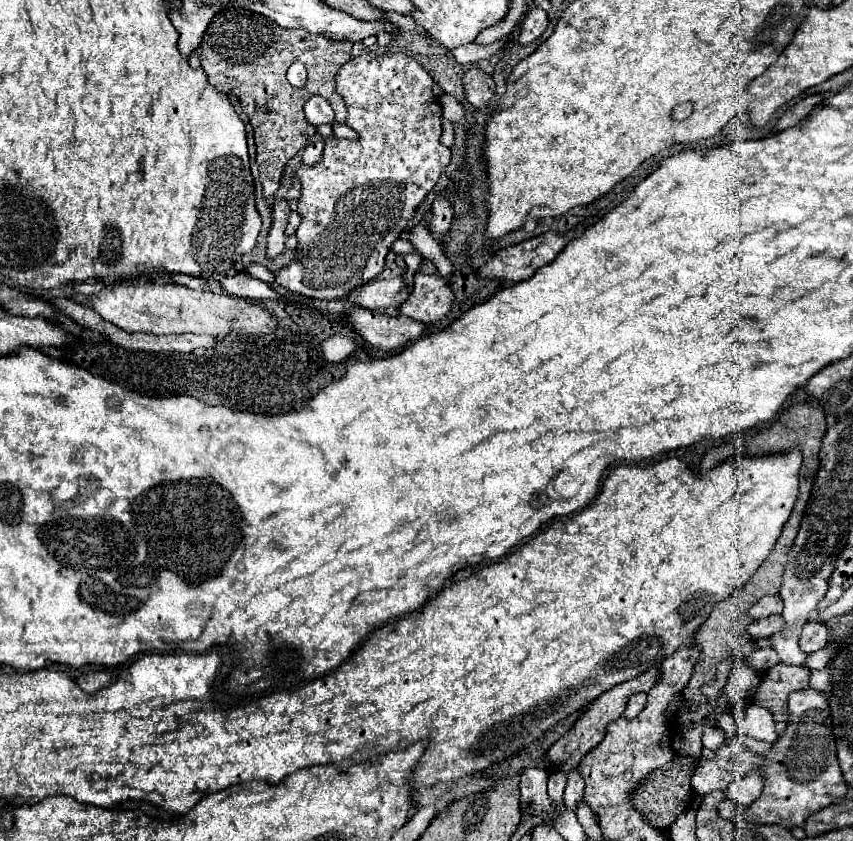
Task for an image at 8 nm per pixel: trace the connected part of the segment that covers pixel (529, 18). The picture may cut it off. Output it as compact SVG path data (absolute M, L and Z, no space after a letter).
M532 7L528 11L528 15L524 17L524 21L522 21L518 43L520 45L530 45L532 41L536 41L546 31L546 27L548 27L546 11L540 9L540 7Z

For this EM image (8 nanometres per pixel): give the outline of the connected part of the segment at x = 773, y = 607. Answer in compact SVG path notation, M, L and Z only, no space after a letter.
M764 597L752 605L754 619L770 617L772 613L780 613L780 611L782 611L782 599L778 599L778 597Z

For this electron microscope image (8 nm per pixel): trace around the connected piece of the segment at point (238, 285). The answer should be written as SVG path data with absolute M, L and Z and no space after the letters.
M236 273L236 275L220 275L220 287L226 295L238 297L238 299L250 299L250 301L260 301L260 299L280 299L280 295L266 285L264 281L248 275L248 273Z

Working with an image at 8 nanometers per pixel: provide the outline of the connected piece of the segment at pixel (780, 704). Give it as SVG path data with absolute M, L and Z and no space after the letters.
M776 663L762 677L758 693L754 697L754 705L764 707L774 715L778 735L782 735L782 731L788 725L786 711L788 695L798 689L808 689L808 677L810 677L808 667L794 667L784 663Z

